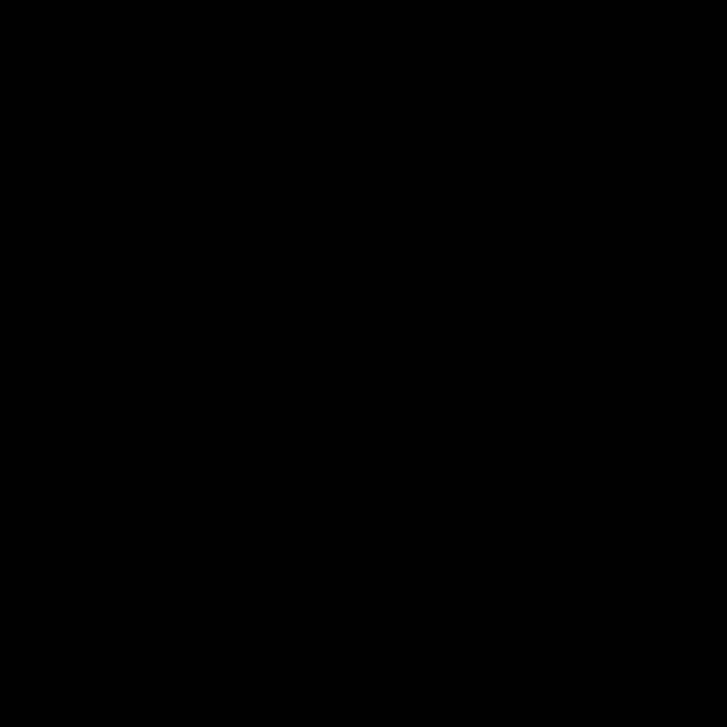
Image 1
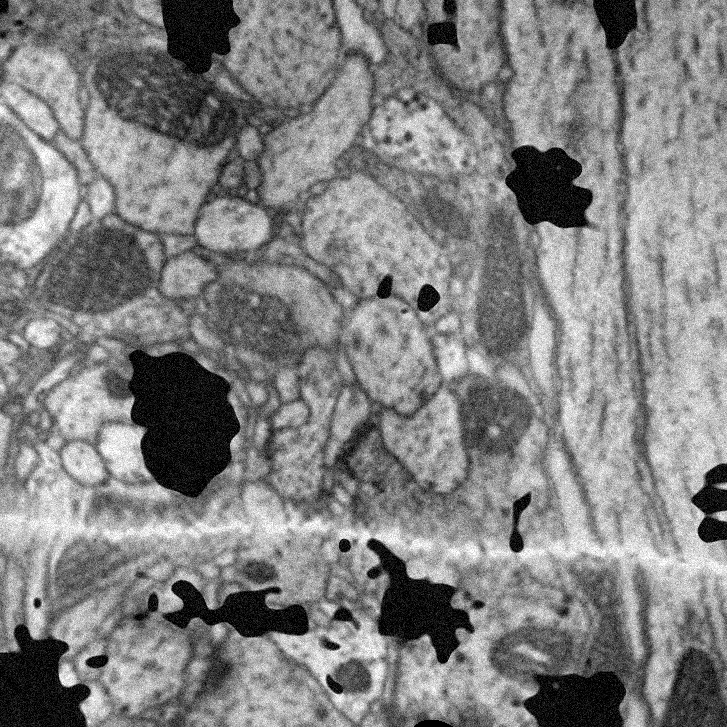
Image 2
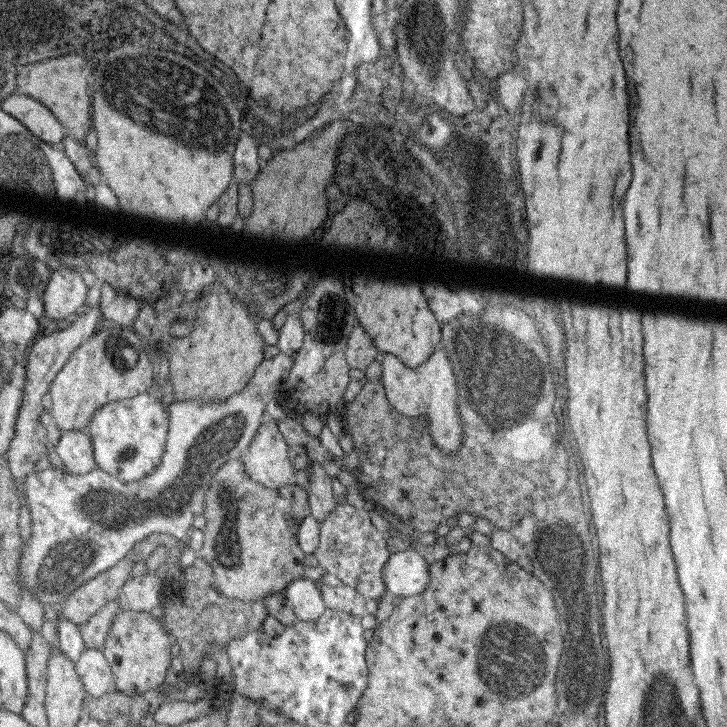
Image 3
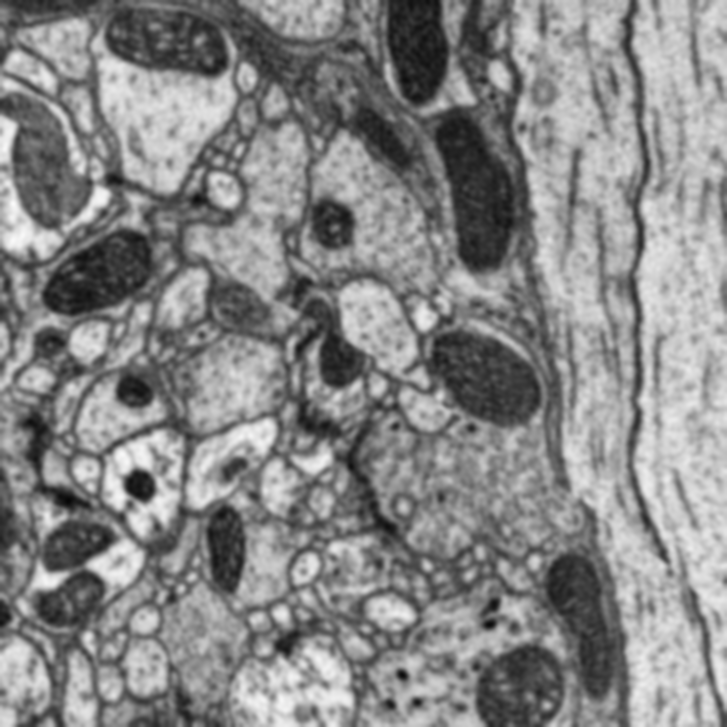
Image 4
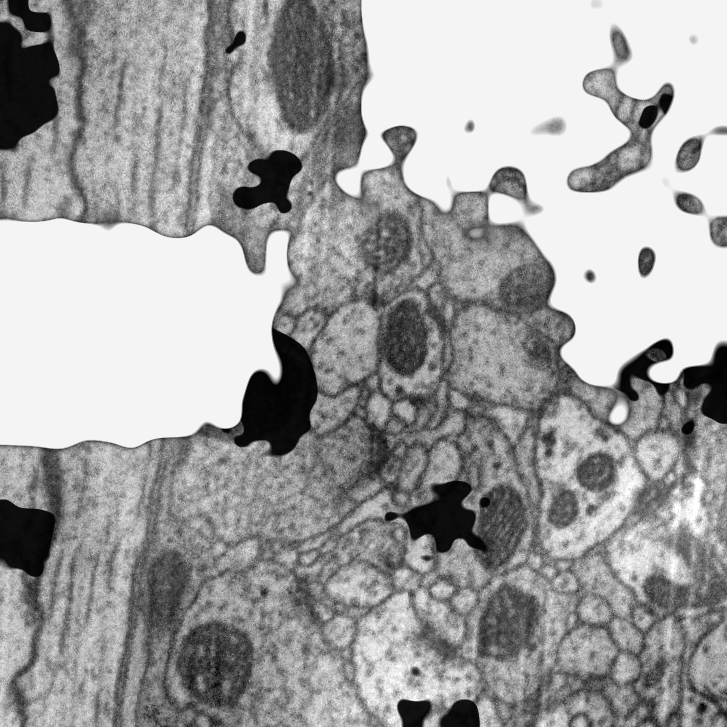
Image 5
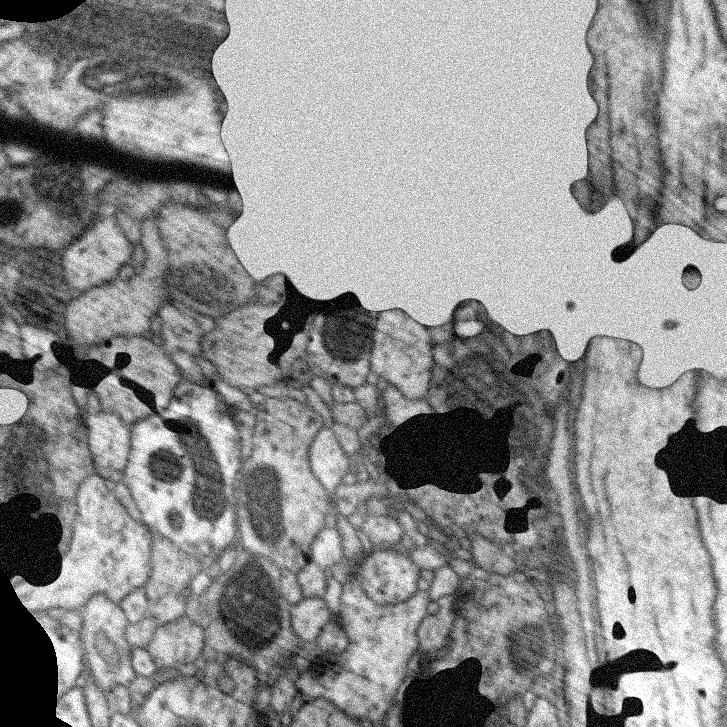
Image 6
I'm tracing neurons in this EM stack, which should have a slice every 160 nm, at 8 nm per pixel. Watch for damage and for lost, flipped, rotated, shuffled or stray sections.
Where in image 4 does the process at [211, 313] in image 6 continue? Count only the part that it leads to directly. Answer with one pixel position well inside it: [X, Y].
[244, 265]

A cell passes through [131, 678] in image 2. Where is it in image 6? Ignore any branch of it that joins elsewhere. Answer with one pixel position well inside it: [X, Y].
[183, 642]

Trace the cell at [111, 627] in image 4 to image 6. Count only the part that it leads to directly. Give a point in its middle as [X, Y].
[171, 571]

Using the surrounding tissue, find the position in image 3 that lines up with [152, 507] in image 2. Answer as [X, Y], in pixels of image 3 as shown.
[151, 491]

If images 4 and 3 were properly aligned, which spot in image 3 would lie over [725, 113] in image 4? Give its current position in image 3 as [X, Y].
[719, 123]

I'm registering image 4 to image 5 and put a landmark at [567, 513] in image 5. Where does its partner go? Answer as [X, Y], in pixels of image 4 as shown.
[167, 527]

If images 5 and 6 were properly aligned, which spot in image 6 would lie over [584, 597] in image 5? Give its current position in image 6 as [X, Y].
[180, 594]

